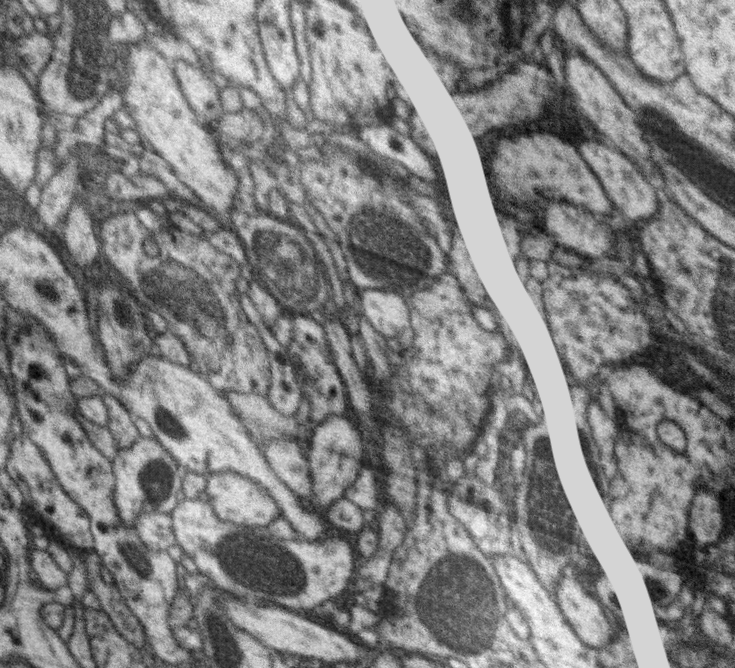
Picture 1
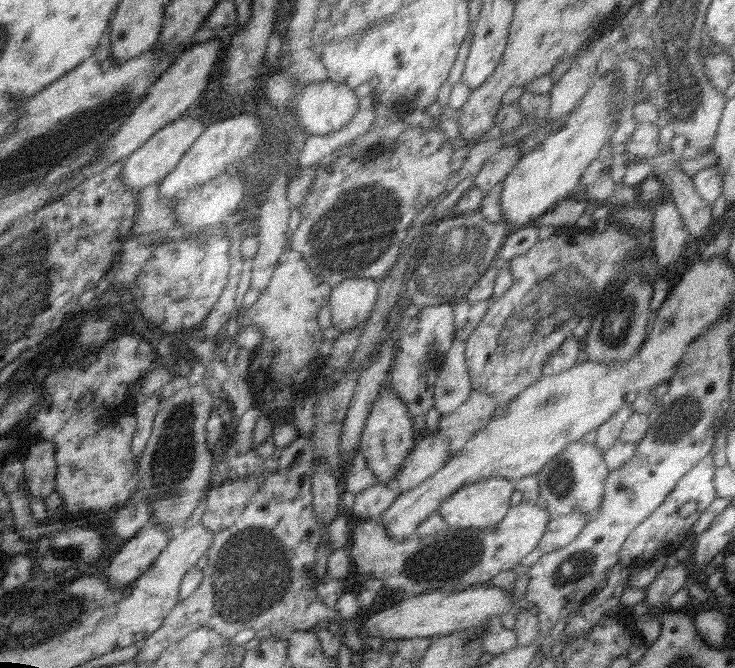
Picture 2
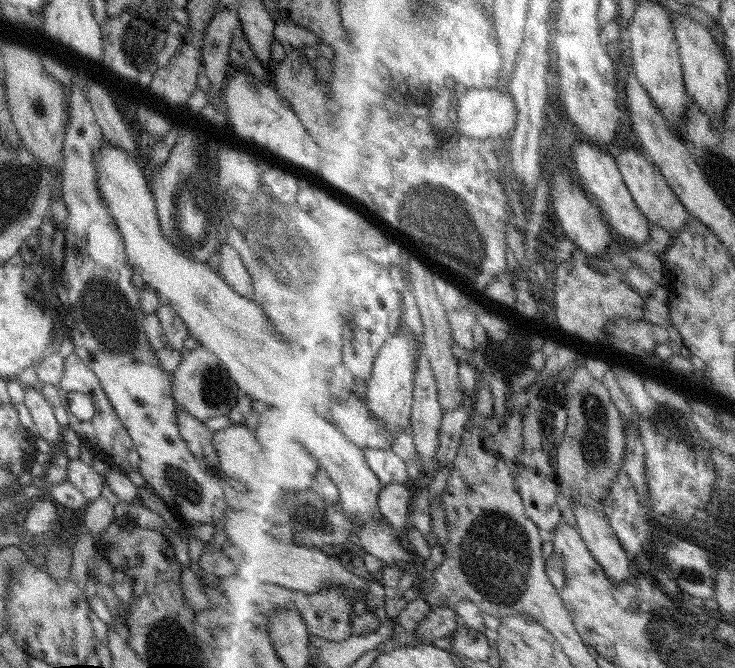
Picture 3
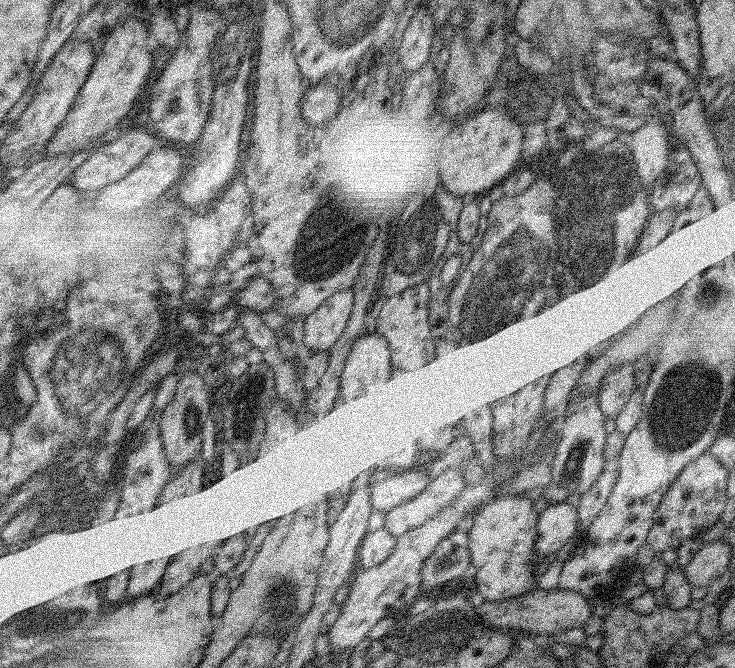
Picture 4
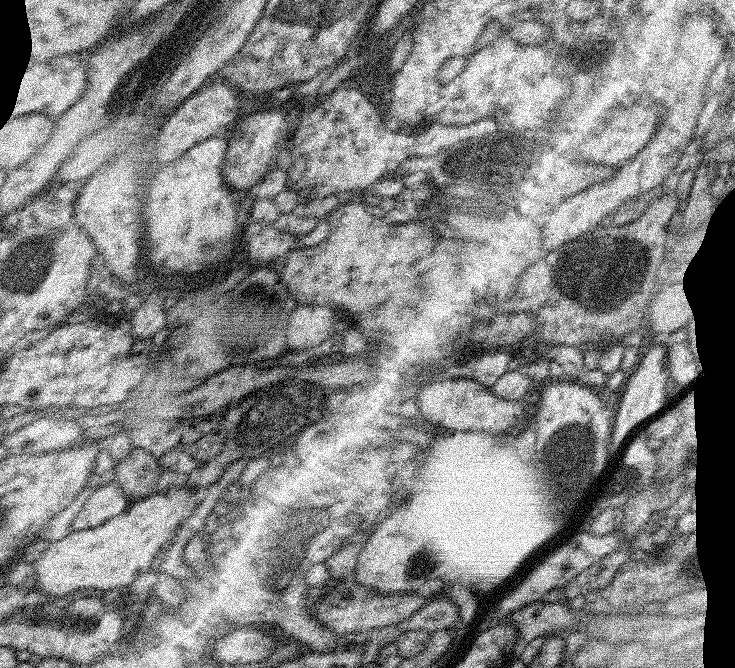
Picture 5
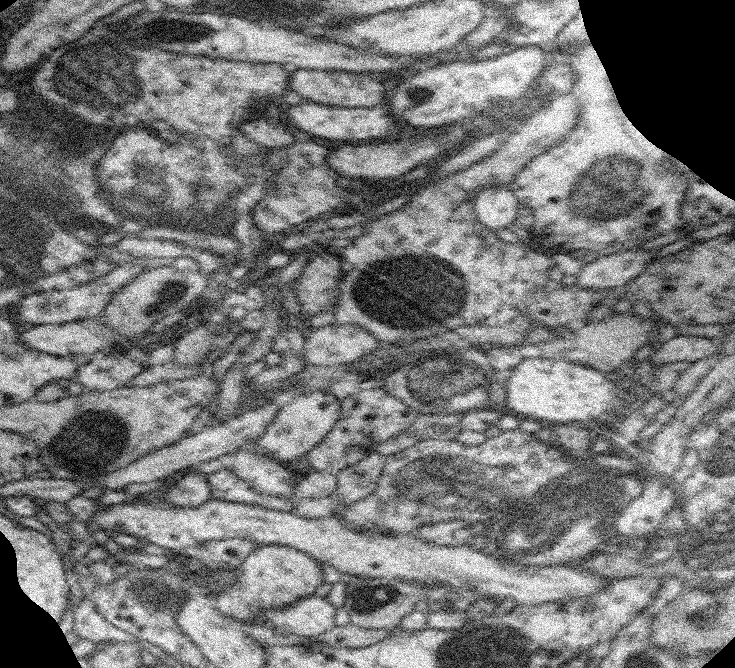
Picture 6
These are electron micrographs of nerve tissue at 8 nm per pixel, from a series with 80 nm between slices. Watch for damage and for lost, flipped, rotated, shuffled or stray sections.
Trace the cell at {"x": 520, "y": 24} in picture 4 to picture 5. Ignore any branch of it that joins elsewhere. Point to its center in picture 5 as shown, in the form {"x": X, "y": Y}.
{"x": 107, "y": 502}

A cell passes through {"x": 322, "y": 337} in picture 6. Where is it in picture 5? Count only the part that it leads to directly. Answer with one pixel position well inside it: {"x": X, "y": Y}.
{"x": 310, "y": 325}

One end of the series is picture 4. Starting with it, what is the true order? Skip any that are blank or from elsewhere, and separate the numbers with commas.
4, 6, 3, 2, 1, 5

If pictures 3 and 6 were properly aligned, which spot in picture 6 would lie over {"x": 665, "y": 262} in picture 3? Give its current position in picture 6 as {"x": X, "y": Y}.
{"x": 271, "y": 111}

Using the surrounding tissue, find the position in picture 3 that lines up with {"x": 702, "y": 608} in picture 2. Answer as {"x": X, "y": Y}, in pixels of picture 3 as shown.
{"x": 48, "y": 502}

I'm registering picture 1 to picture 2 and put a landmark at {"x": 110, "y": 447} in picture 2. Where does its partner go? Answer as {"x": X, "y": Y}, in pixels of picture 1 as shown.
{"x": 638, "y": 477}

